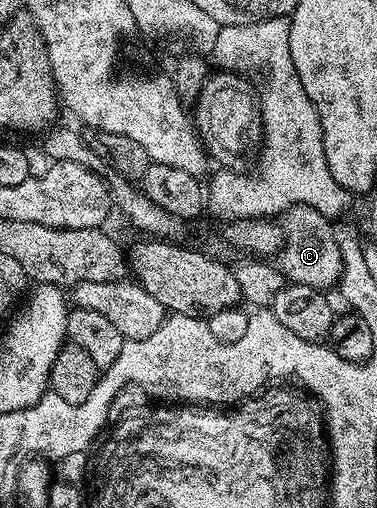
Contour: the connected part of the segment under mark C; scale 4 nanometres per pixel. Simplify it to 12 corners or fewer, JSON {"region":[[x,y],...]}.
{"region":[[308,204],[284,211],[276,265],[324,292],[341,280],[341,243]]}

